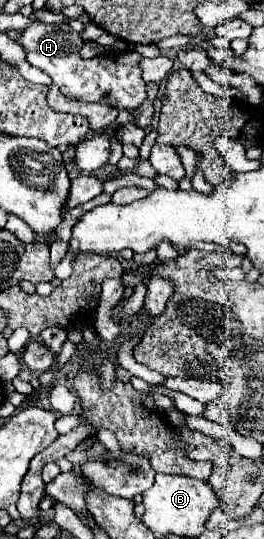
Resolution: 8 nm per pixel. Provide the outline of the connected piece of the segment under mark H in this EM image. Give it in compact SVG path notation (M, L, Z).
M31 22L27 28L23 28L17 44L23 46L27 62L47 72L53 84L57 84L67 98L85 102L105 102L119 110L137 108L147 100L145 82L139 70L139 62L143 56L135 50L95 56L87 60L79 54L83 46L83 38L79 32L75 32L67 24L45 24L45 22Z

